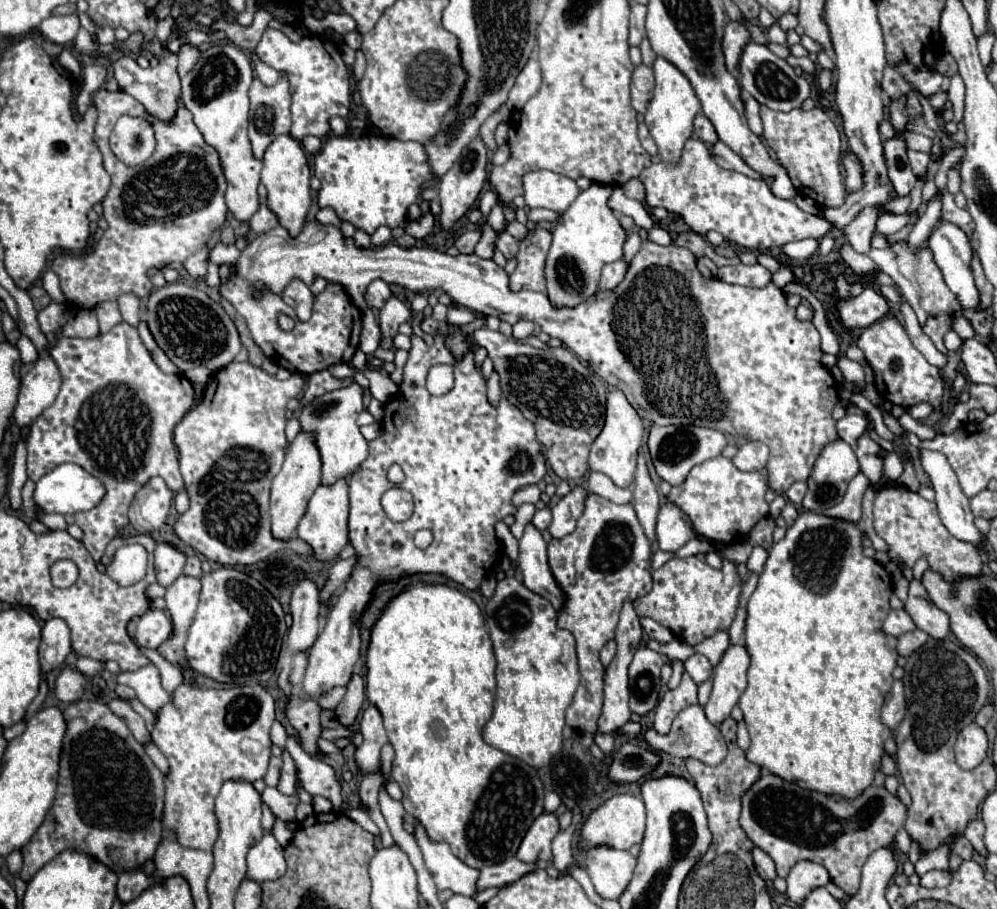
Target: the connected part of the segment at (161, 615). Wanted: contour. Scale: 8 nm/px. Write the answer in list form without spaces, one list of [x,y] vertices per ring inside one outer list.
[[[149,609],[137,623],[135,643],[143,649],[159,649],[173,633],[171,617],[165,611]]]

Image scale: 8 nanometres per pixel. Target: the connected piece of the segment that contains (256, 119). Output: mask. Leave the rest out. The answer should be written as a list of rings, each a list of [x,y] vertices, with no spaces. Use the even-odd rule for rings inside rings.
[[[279,73],[279,81],[271,87],[263,85],[259,77],[253,79],[249,89],[249,99],[253,99],[249,139],[253,145],[255,157],[263,157],[267,145],[291,129],[291,91],[287,73]]]

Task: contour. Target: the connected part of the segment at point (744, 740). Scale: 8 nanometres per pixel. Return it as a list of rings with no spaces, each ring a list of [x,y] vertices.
[[[744,720],[737,723],[737,745],[744,751],[746,751],[751,743],[751,739]]]

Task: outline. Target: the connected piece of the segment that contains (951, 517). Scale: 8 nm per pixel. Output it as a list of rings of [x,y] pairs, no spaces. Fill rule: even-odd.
[[[919,449],[919,459],[921,459],[921,467],[927,473],[927,477],[931,479],[931,485],[935,489],[935,503],[939,509],[939,517],[943,521],[943,525],[949,529],[949,533],[961,541],[969,541],[973,545],[981,543],[981,533],[979,529],[973,525],[973,513],[969,509],[969,499],[965,497],[965,493],[959,487],[959,481],[955,477],[955,471],[951,469],[947,457],[939,451],[929,451],[929,449]]]

